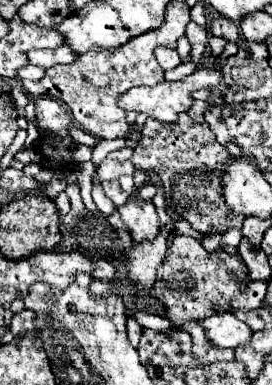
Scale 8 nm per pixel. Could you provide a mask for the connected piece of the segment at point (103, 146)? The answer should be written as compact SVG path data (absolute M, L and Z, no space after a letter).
M117 138L111 140L101 139L93 149L92 162L97 169L102 160L106 158L108 153L125 147L125 138Z

